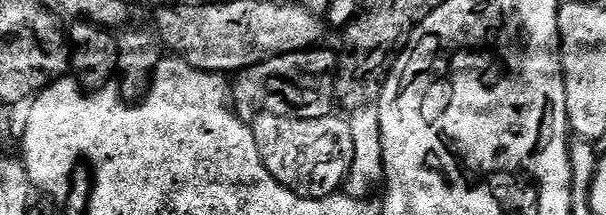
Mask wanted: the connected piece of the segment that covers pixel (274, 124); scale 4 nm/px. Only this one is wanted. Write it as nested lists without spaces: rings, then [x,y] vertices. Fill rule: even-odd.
[[[270,113],[254,116],[251,128],[255,135],[255,147],[259,147],[259,159],[263,159],[263,167],[283,187],[287,187],[295,195],[307,199],[323,199],[331,197],[344,186],[351,171],[352,159],[355,158],[355,144],[351,137],[351,127],[343,116],[330,115],[323,119],[295,119],[294,117],[280,117]]]

